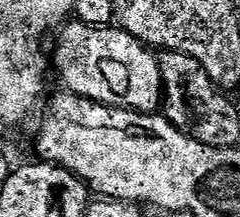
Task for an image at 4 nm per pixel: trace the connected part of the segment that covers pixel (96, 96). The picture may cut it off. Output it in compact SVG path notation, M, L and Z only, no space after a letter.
M70 20L57 31L58 39L52 50L52 70L58 73L62 81L61 89L78 94L93 102L105 106L120 106L123 110L138 110L141 114L153 114L163 105L162 77L158 68L158 59L151 47L136 40L128 32L109 26L89 26L86 22Z

